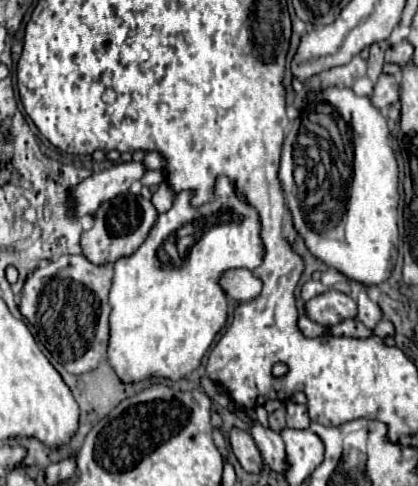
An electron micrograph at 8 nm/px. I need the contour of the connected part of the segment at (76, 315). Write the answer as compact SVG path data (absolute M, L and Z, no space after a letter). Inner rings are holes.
M64 255L58 261L42 265L24 283L20 313L38 329L38 339L72 375L96 369L106 355L110 339L110 305L108 291L112 287L112 267L98 267L84 255Z

